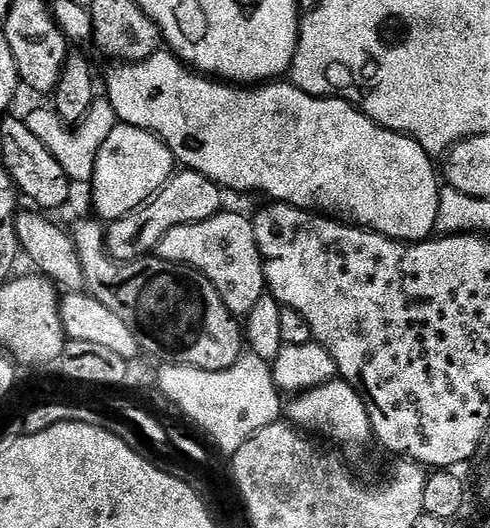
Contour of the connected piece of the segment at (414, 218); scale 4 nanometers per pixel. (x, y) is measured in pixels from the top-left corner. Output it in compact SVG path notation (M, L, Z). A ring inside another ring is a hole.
M160 49L139 63L115 65L115 68L107 75L105 97L113 105L115 118L120 124L152 131L174 153L176 160L186 170L196 171L209 177L209 181L219 184L220 188L226 189L228 192L230 192L229 190L260 191L261 194L268 195L268 200L276 203L287 203L291 207L314 209L324 216L334 217L356 227L365 227L368 231L376 231L378 235L384 235L390 239L398 239L400 243L421 243L425 239L432 238L437 221L437 201L441 186L437 167L431 164L434 163L432 156L427 155L425 149L421 149L417 140L378 127L372 119L362 115L353 104L347 103L343 99L310 95L290 81L268 81L262 85L232 85L227 81L216 81L202 73L192 73L187 64L182 63L176 55L171 54L170 50L167 49Z

